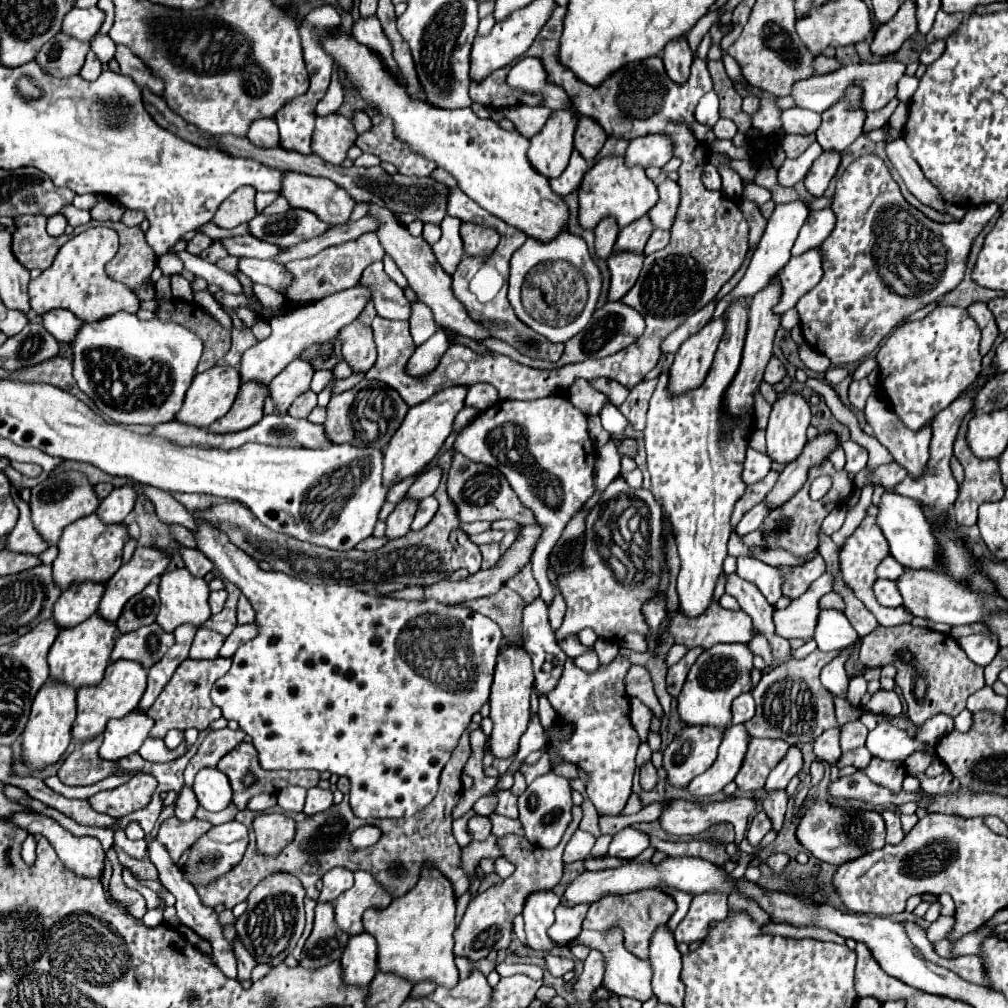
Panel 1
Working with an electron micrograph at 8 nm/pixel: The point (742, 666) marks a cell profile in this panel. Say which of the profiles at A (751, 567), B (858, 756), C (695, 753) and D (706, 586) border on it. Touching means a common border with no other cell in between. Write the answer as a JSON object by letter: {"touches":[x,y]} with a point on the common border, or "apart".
{"A":"apart","B":"apart","C":{"touches":[705,724]},"D":"apart"}

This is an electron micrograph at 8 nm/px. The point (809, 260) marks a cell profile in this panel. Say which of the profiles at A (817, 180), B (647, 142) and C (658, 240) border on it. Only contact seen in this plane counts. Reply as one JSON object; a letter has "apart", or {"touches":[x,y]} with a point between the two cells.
{"A":"apart","B":"apart","C":"apart"}

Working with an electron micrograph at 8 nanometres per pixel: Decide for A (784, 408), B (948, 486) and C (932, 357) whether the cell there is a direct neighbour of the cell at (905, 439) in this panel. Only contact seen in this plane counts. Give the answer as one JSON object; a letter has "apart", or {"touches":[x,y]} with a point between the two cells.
{"A":"apart","B":{"touches":[929,457]},"C":{"touches":[897,415]}}

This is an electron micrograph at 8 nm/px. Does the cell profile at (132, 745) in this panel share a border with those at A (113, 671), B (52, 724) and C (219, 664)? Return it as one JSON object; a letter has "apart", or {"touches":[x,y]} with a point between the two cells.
{"A":{"touches":[117,717]},"B":"apart","C":{"touches":[153,722]}}

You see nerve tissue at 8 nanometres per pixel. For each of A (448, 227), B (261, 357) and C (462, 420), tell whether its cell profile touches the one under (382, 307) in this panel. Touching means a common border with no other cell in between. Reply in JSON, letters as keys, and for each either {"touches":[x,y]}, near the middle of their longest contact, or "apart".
{"A":"apart","B":{"touches":[369,289]},"C":"apart"}

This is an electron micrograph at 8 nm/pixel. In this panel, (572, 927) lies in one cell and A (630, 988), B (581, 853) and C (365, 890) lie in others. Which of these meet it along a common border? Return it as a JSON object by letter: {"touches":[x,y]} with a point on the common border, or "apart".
{"A":{"touches":[577,937]},"B":"apart","C":"apart"}

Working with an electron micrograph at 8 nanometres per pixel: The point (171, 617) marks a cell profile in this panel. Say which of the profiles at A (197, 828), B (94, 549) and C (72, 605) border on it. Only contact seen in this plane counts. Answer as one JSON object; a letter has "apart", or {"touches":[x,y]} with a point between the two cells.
{"A":"apart","B":"apart","C":"apart"}

